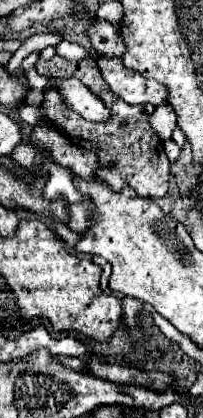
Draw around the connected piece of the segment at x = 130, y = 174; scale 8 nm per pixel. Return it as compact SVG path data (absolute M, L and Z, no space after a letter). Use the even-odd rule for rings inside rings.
M55 55L51 61L39 59L37 71L45 73L45 75L55 75L55 77L73 75L73 77L81 79L81 83L85 83L95 95L99 95L99 99L113 111L113 119L109 119L109 123L89 123L89 121L81 119L79 115L73 115L73 111L65 111L65 107L61 107L61 99L57 99L57 95L49 93L43 99L43 109L49 117L49 125L53 129L59 129L75 145L89 149L89 151L95 151L95 155L99 157L97 175L113 191L123 191L123 187L131 187L131 189L135 189L137 195L149 197L149 199L157 199L157 197L167 195L169 161L167 161L167 155L163 151L163 143L153 135L153 129L149 127L149 117L155 109L153 105L141 105L141 107L129 105L123 99L119 99L117 95L113 95L109 85L101 77L101 71L99 71L95 59L83 59L83 61L73 63L61 55ZM43 63L45 63L45 69L41 67Z

